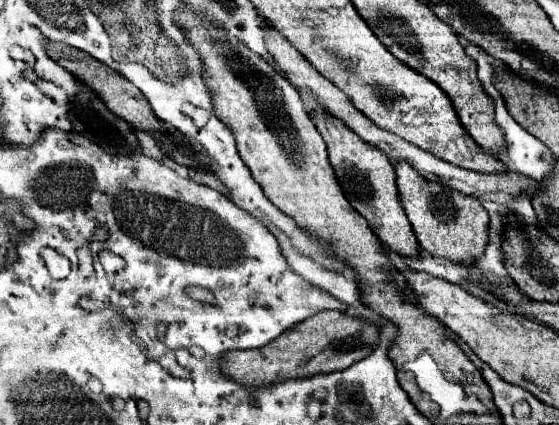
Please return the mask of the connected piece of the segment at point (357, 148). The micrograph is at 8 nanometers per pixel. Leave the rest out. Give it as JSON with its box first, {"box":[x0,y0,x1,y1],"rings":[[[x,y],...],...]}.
{"box":[312,113,420,257],"rings":[[[312,113],[312,119],[324,137],[328,145],[328,157],[336,171],[338,183],[342,185],[346,199],[352,203],[352,207],[366,217],[372,231],[378,235],[378,239],[394,253],[404,257],[416,257],[420,251],[420,245],[416,241],[416,235],[412,231],[412,225],[406,217],[406,211],[400,203],[398,189],[396,189],[396,171],[390,159],[378,151],[376,147],[364,143],[352,129],[344,125],[344,121],[332,117],[332,115],[316,115]]]}

